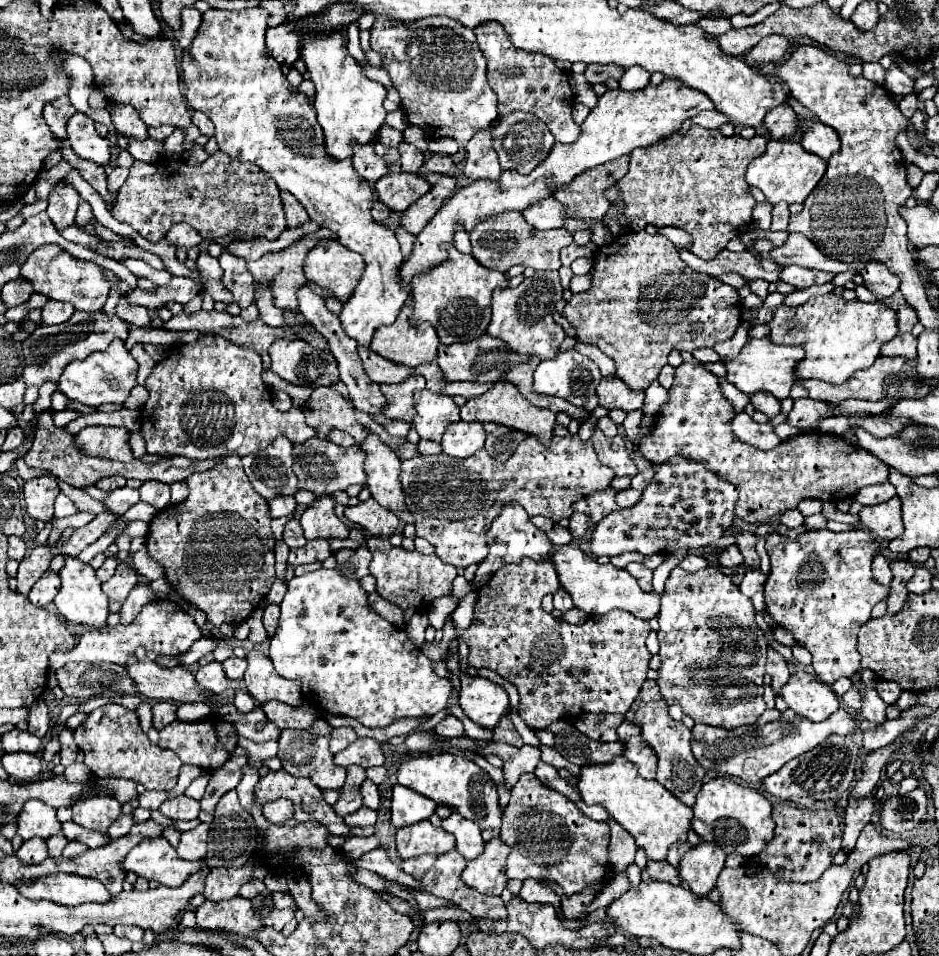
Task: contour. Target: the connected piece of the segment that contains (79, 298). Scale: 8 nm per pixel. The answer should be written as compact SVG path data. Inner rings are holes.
M44 245L32 251L32 255L28 255L28 259L22 263L20 275L22 279L32 283L36 293L58 301L68 301L82 311L100 311L110 291L110 285L108 281L104 281L102 269L96 263L74 259L68 251L60 249L58 245Z

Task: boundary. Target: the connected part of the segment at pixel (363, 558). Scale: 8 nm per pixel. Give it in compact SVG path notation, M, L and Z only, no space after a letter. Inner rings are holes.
M364 543L364 547L358 547L356 551L352 551L352 549L336 551L336 561L338 561L338 571L342 571L342 575L362 579L370 571L372 553L368 551L368 547Z

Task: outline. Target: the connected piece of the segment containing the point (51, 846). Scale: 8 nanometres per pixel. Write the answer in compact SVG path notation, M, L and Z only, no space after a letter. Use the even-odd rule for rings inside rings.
M52 835L52 837L48 837L46 839L46 843L48 843L48 853L50 853L50 857L62 857L62 849L66 847L66 843L68 843L68 839L64 837L64 835Z

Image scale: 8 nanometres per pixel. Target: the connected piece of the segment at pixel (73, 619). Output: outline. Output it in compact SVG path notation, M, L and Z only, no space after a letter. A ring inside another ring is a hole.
M64 555L64 567L58 571L60 575L60 591L54 597L54 607L58 613L68 619L70 623L82 623L96 629L106 629L106 617L108 617L108 597L100 589L100 579L96 579L96 571L92 565L82 563L74 555Z

